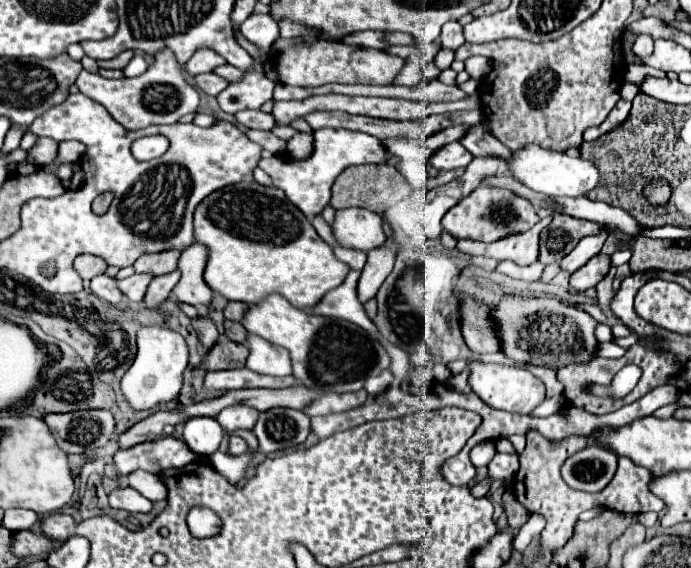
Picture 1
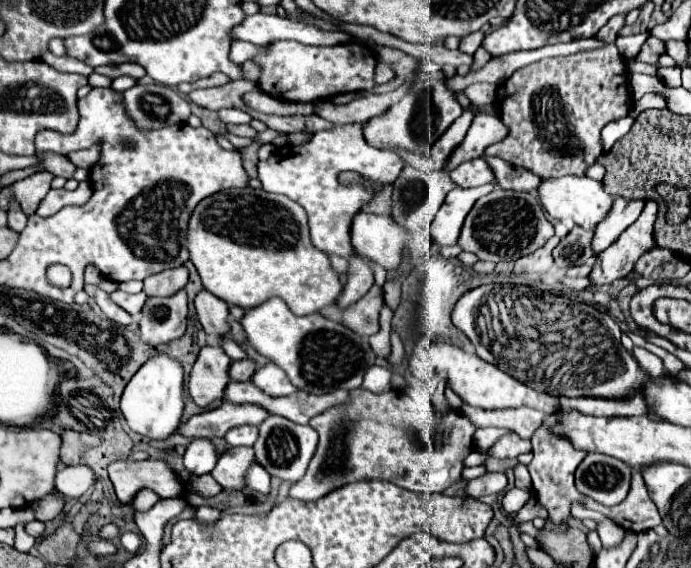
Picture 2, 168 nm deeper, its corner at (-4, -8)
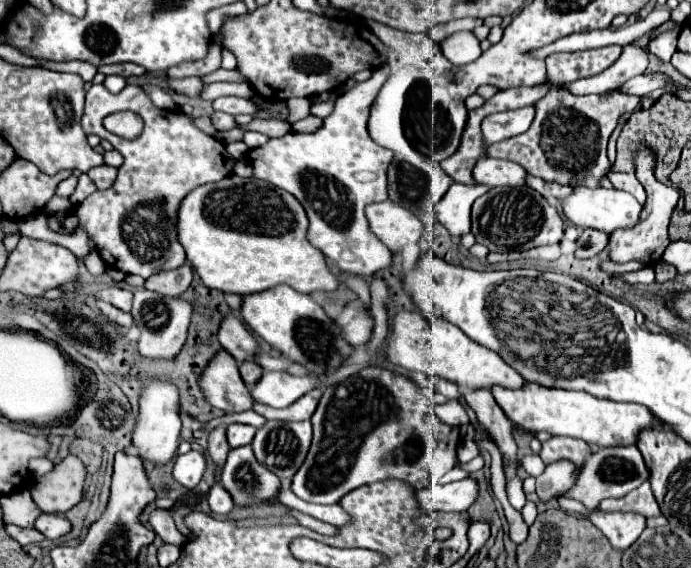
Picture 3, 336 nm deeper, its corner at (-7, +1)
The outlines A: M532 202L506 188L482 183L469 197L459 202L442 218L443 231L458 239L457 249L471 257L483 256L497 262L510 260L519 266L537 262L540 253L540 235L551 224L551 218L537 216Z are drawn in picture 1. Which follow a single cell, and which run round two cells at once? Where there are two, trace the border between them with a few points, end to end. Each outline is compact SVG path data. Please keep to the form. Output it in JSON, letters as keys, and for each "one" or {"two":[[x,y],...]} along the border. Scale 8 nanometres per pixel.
{"A":{"two":[[541,220],[526,232],[507,236],[497,241],[483,242],[462,238],[458,240]]}}

